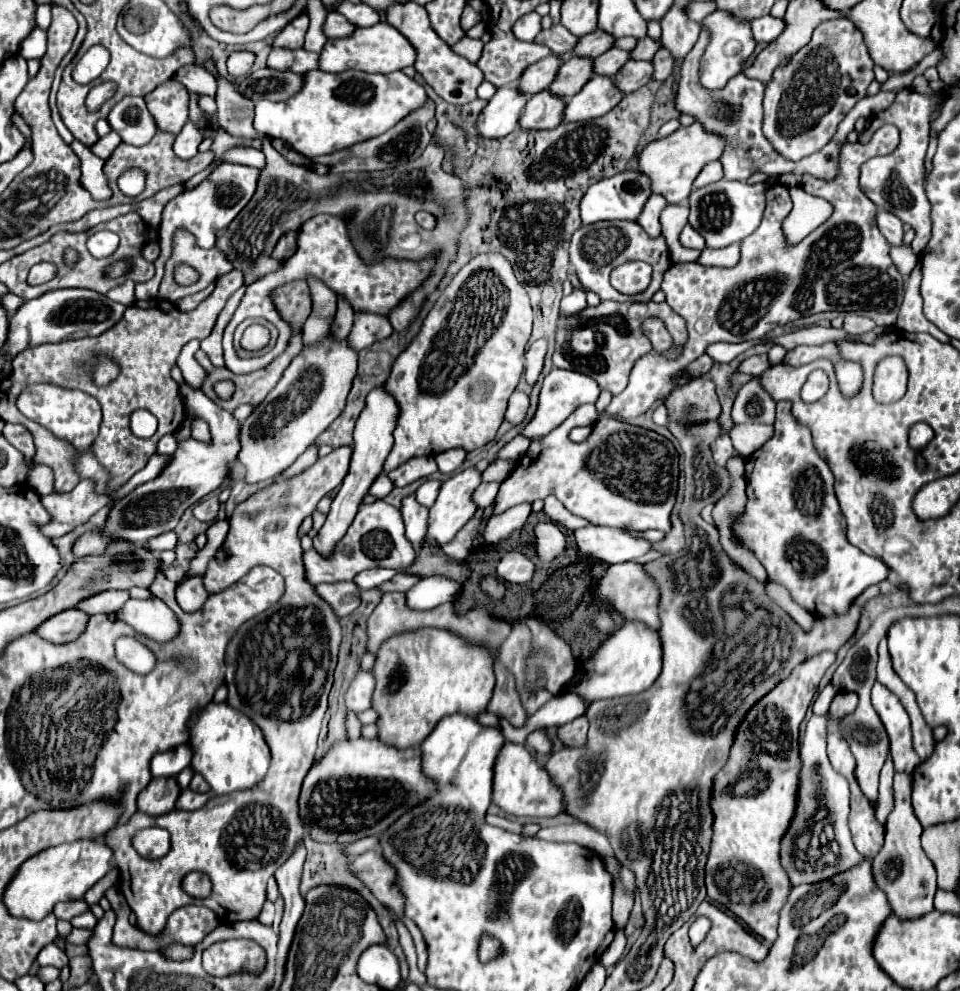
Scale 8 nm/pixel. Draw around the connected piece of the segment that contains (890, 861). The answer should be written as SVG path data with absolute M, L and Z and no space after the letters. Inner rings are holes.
M896 772L894 776L894 808L885 826L885 846L873 858L873 874L877 886L885 890L895 914L901 920L915 920L933 912L933 896L937 890L937 874L931 860L921 850L921 822L913 814L911 806L911 779L907 773Z

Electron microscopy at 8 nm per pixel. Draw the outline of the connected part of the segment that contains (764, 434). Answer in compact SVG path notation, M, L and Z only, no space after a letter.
M743 424L731 428L733 446L739 454L753 454L755 448L763 446L773 434L773 426L759 426L759 424Z

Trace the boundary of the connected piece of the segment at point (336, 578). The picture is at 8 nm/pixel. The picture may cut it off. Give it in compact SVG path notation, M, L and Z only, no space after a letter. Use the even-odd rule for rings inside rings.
M375 500L373 504L361 504L359 512L349 526L347 534L339 540L335 554L331 558L323 558L315 550L309 550L303 554L303 566L307 574L309 584L321 584L321 582L345 582L353 580L355 574L367 568L393 568L393 570L405 570L415 560L415 548L405 536L405 524L401 518L401 512L383 502Z

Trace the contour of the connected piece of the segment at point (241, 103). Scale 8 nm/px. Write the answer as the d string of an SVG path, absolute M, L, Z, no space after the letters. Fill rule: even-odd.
M217 76L219 88L217 88L217 122L219 128L225 130L227 134L243 140L253 140L253 138L265 138L253 128L253 102L239 92L235 92L233 84Z

